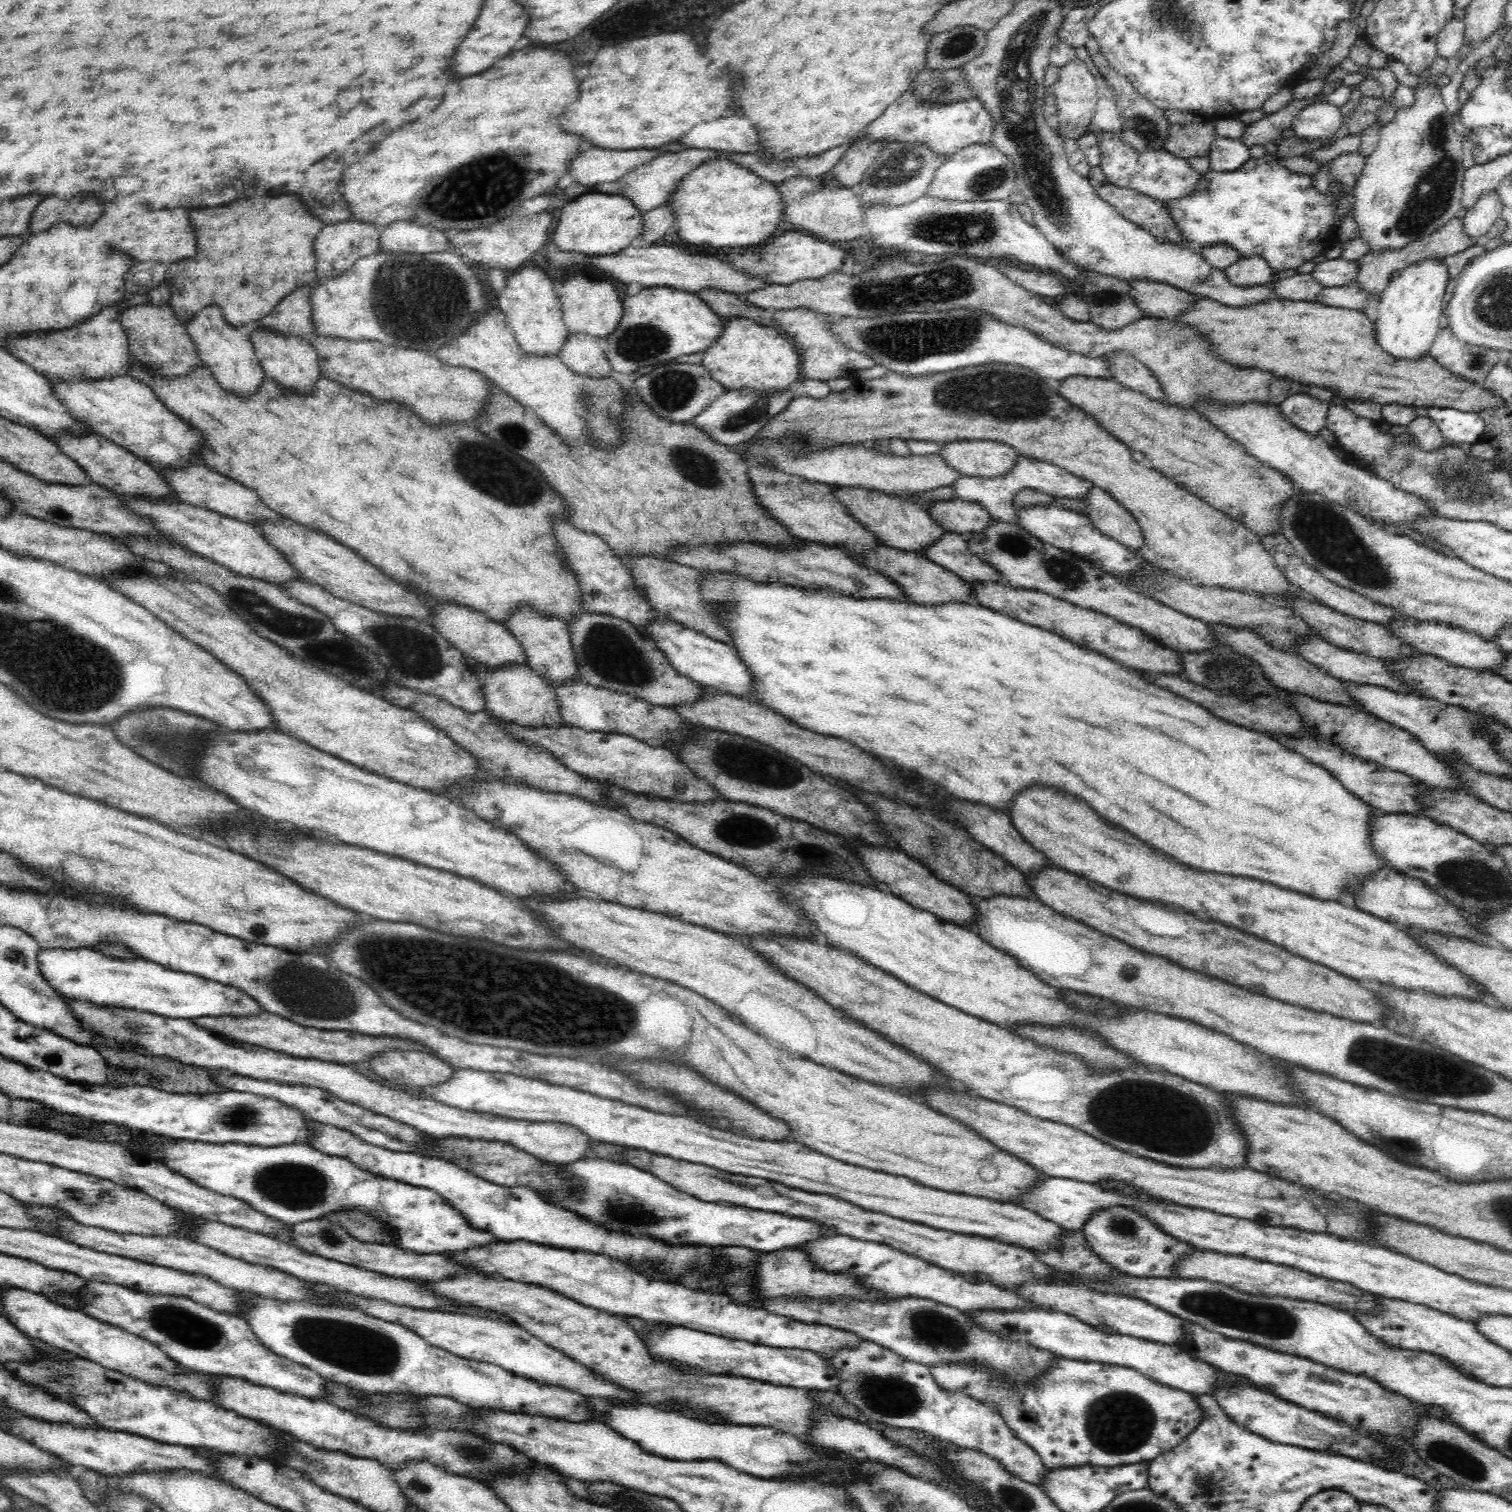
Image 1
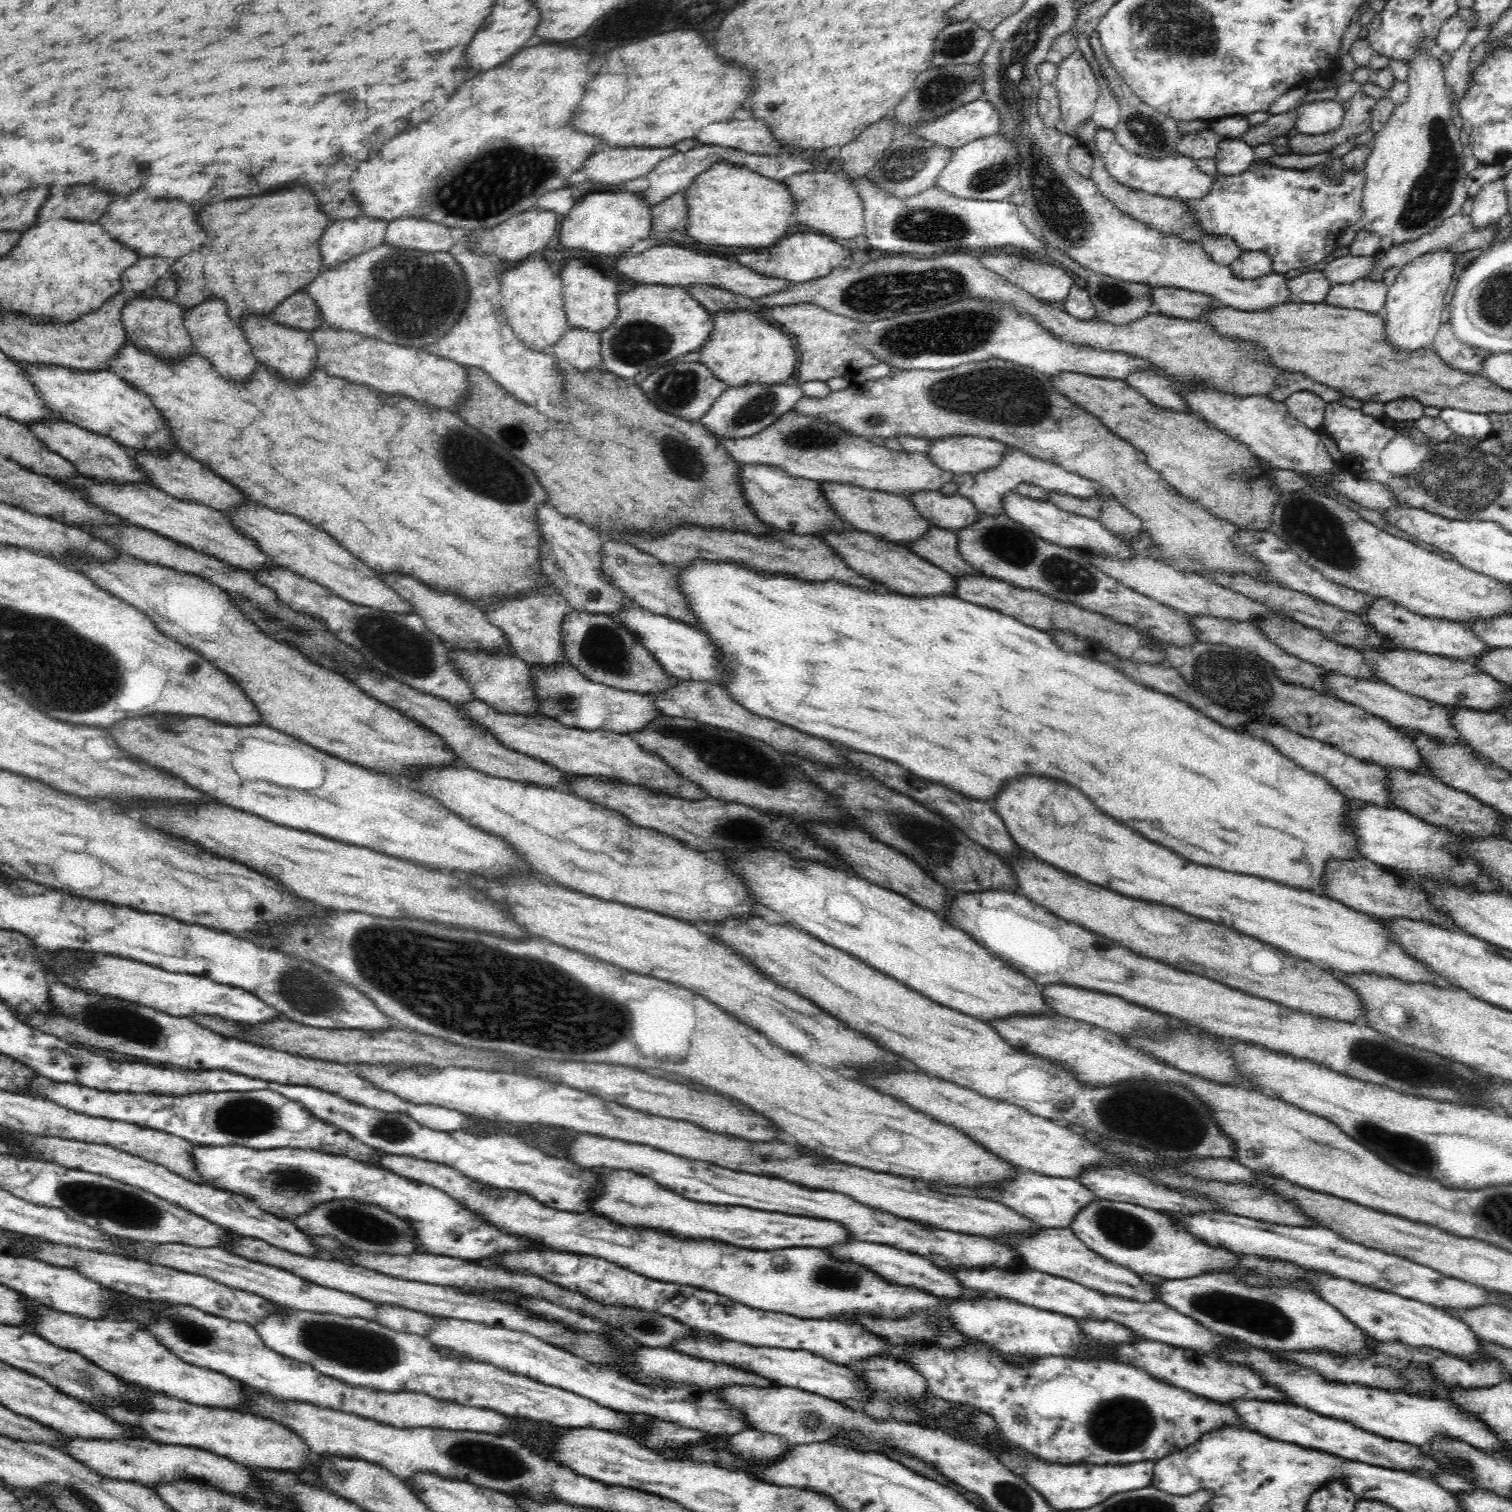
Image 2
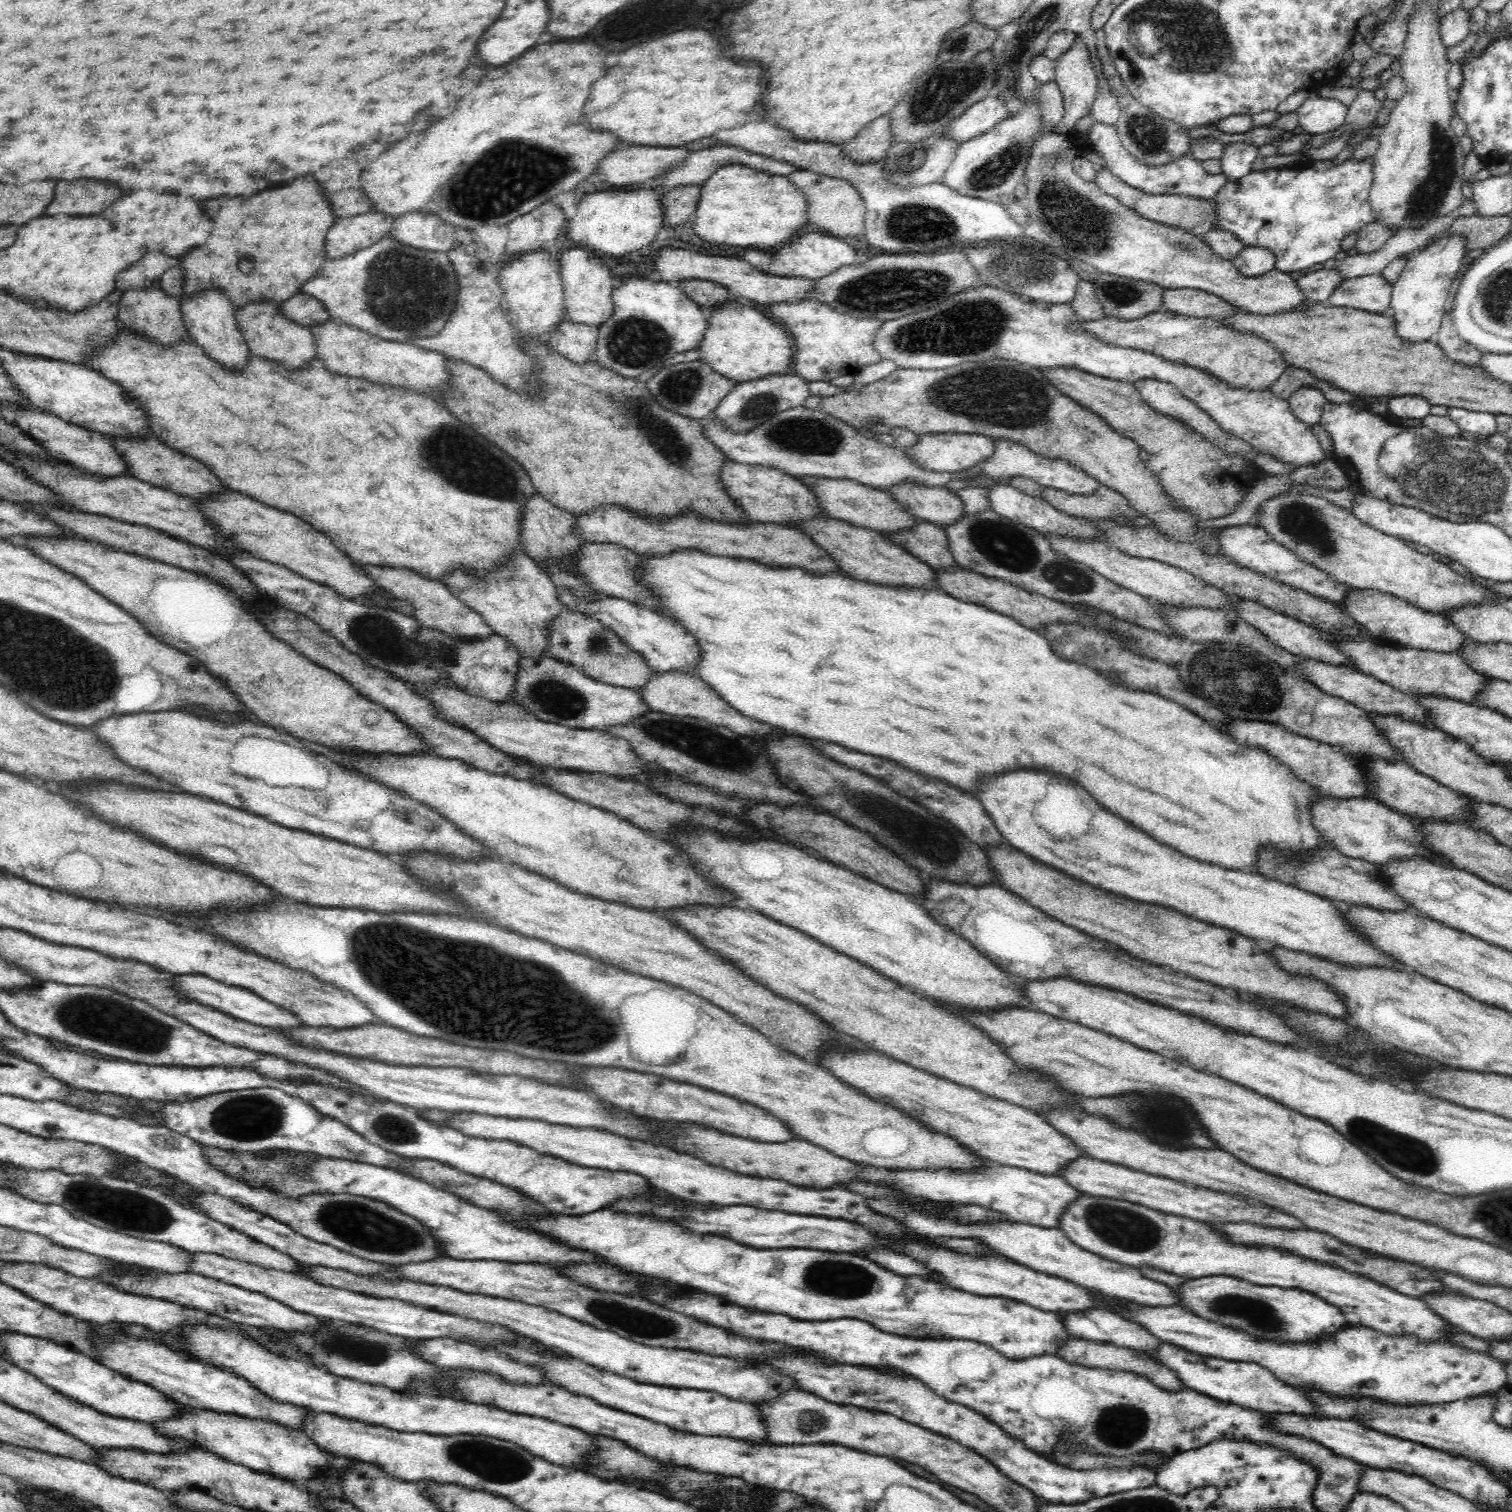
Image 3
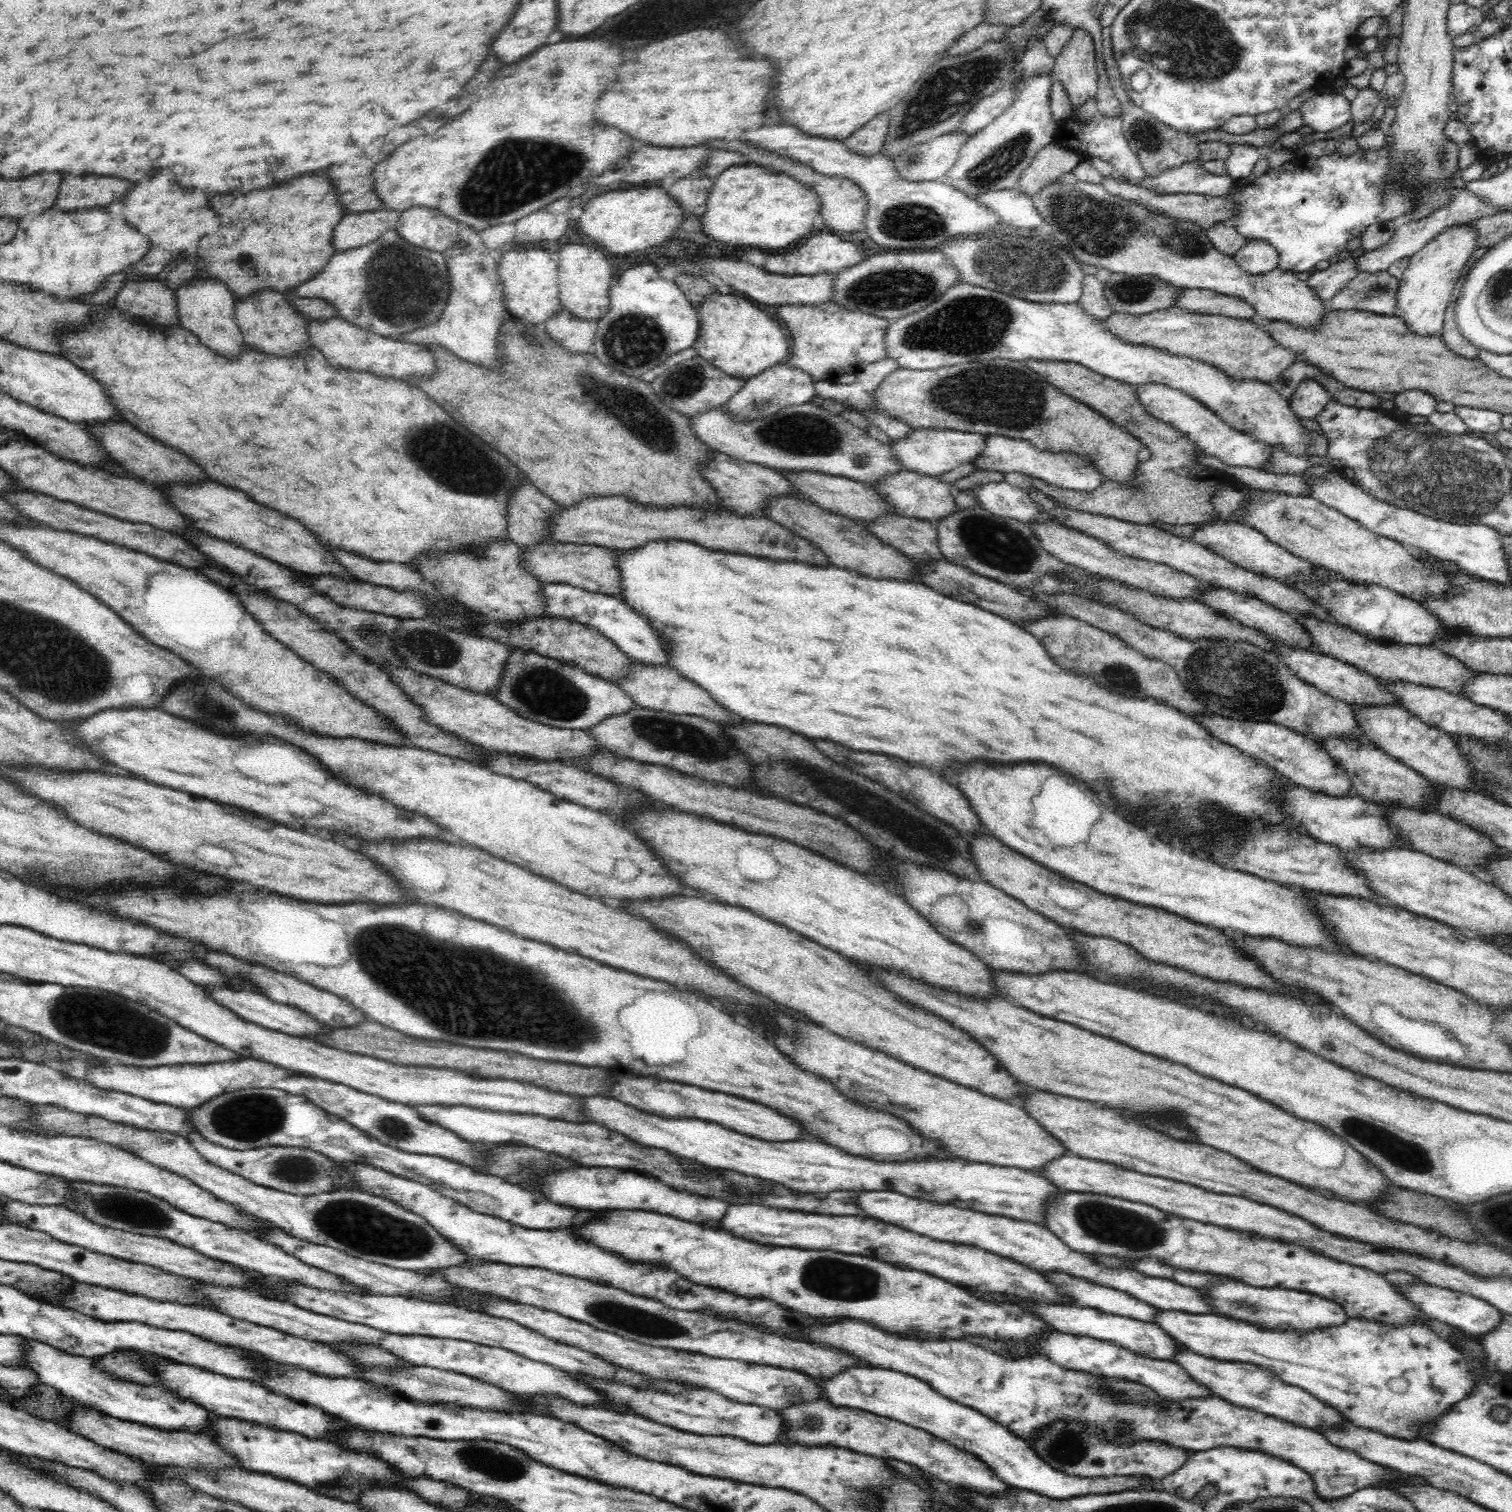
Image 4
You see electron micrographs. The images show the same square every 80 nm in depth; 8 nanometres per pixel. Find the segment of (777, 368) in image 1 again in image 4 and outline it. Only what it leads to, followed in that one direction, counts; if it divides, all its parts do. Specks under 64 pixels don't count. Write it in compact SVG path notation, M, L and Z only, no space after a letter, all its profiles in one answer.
M712 292L696 306L696 316L699 328L693 347L697 355L730 376L749 379L787 360L788 340L778 323L742 295Z

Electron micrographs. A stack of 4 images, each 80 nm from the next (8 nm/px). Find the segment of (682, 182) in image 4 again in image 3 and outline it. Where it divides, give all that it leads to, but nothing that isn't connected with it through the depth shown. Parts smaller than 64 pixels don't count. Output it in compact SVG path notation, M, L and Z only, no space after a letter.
M680 184L674 186L662 197L662 205L665 208L665 224L672 230L680 222L688 222L692 218L698 198L702 196L703 184Z

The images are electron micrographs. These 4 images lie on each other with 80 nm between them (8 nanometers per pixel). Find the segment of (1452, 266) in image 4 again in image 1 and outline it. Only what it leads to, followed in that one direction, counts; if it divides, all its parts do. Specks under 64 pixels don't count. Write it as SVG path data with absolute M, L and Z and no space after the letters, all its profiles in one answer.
M1426 258L1412 262L1400 271L1398 277L1389 281L1381 292L1379 315L1375 320L1376 336L1388 354L1414 360L1428 353L1441 329L1438 320L1445 308L1442 298L1452 276L1442 258Z

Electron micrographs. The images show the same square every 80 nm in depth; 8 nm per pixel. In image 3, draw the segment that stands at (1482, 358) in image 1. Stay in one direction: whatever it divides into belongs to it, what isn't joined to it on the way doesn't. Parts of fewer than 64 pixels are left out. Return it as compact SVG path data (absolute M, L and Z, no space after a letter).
M1451 310L1445 312L1441 327L1436 334L1429 338L1430 342L1438 345L1450 360L1462 364L1478 364L1483 352L1467 344L1456 332Z

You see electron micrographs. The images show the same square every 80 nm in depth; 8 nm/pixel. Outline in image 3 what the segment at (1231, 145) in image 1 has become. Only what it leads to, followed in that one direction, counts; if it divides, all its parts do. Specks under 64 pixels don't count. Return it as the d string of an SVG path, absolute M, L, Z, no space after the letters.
M1237 143L1226 146L1225 154L1221 158L1222 172L1230 180L1238 181L1252 172L1253 162L1256 160L1259 147L1247 143Z

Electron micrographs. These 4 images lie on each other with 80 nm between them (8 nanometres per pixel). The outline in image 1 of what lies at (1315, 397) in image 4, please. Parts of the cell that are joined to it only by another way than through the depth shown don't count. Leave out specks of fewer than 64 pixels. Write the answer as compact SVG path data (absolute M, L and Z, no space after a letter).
M1292 394L1278 407L1292 424L1308 434L1316 436L1326 426L1326 414L1329 408L1329 403L1326 401L1307 394Z

